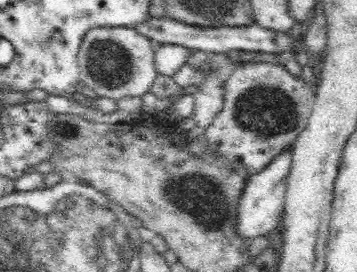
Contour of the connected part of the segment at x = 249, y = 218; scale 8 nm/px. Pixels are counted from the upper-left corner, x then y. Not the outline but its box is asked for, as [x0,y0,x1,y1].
[240,146,292,239]

